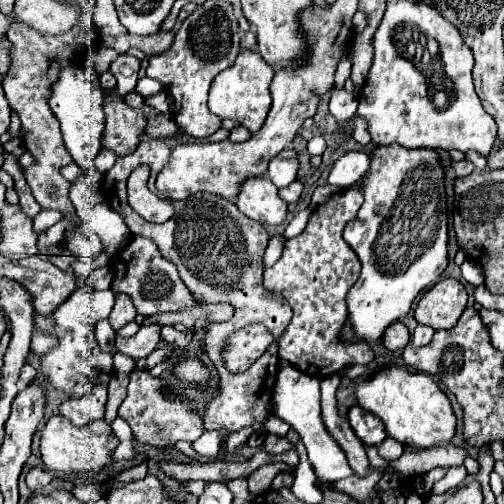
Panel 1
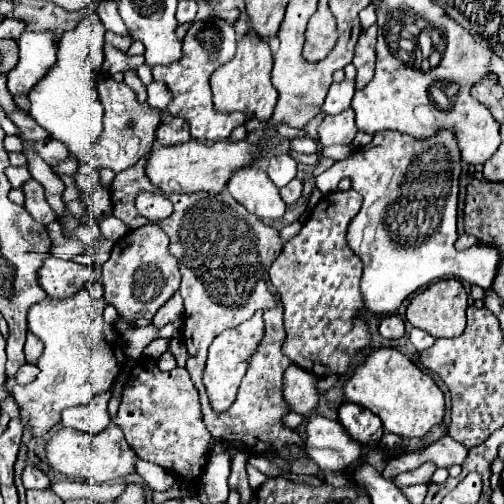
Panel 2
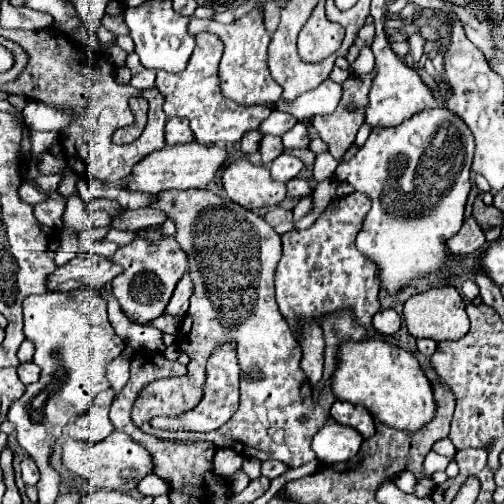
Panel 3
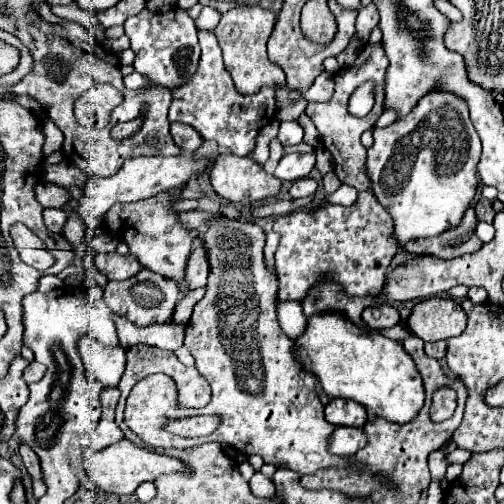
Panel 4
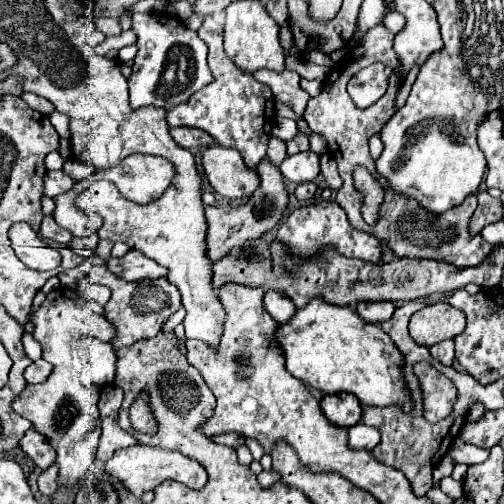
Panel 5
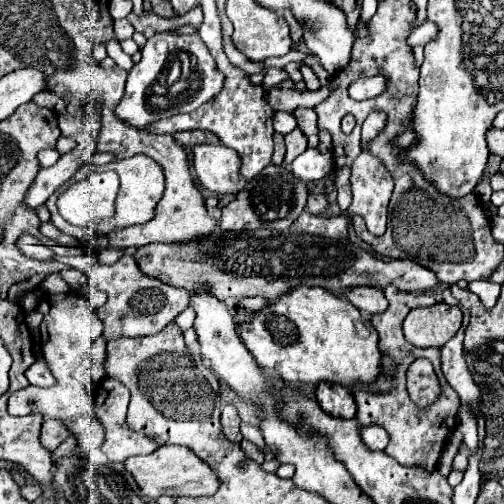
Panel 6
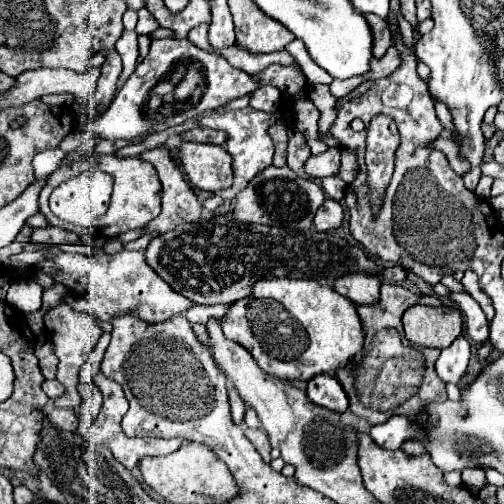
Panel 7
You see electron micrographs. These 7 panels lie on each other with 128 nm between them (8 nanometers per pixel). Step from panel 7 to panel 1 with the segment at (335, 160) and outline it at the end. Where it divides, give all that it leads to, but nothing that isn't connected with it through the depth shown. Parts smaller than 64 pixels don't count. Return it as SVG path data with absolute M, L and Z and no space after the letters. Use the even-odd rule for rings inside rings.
M292 148L282 150L280 154L276 154L270 160L268 178L276 184L276 188L284 188L290 182L294 182L296 172L298 172L298 156L296 156L296 152Z

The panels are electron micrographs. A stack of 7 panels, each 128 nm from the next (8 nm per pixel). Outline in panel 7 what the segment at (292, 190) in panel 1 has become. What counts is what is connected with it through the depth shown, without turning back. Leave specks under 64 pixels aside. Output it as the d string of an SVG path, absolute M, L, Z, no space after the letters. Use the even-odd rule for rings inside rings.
M326 200L320 208L320 212L316 212L316 220L314 220L314 226L316 230L320 232L326 232L326 230L336 230L342 226L342 220L344 220L344 210L342 206L336 202L336 200Z

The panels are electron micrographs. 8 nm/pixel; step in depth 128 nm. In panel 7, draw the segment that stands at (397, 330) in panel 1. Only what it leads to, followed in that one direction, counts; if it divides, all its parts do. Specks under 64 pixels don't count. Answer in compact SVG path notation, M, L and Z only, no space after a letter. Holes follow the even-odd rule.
M370 272L338 276L334 280L336 292L308 278L262 278L252 284L248 296L236 300L224 314L222 332L248 348L264 372L282 380L310 380L322 372L334 374L362 350L364 330L354 304L374 304L380 296L380 284L380 278Z

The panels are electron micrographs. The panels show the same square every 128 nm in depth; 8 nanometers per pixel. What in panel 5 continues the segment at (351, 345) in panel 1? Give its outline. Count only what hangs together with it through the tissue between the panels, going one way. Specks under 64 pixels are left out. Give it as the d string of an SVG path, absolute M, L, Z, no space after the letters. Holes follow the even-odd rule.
M318 202L318 204L306 204L294 212L290 212L290 216L278 226L278 234L276 238L280 242L284 242L288 246L288 250L294 256L314 256L322 250L322 246L326 244L334 244L336 250L344 256L350 258L362 258L362 260L370 260L370 262L378 262L380 260L380 252L382 252L382 242L376 240L374 236L360 232L356 228L350 226L346 212L336 204L336 202Z

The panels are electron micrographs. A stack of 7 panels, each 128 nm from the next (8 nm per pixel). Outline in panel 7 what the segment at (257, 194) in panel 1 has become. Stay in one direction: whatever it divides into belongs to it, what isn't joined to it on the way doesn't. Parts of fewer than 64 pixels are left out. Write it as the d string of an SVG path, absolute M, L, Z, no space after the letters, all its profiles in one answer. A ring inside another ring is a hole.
M182 142L178 154L188 180L196 188L218 192L232 186L232 158L222 146Z

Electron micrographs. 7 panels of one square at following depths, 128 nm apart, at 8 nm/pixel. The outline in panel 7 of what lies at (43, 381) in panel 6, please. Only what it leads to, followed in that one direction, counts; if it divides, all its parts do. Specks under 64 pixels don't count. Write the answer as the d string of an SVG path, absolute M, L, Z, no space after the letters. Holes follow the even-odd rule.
M44 380L42 390L48 394L50 400L54 400L54 398L58 398L58 396L64 394L64 386L58 380Z

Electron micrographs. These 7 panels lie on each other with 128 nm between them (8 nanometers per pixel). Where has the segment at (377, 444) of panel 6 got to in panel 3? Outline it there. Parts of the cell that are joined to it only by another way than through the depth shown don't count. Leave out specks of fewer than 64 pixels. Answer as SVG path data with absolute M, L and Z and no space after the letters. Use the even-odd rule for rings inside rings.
M330 420L312 440L312 450L316 452L318 460L322 464L334 464L344 462L360 450L362 444L360 432L356 432L350 426L342 426L336 420Z

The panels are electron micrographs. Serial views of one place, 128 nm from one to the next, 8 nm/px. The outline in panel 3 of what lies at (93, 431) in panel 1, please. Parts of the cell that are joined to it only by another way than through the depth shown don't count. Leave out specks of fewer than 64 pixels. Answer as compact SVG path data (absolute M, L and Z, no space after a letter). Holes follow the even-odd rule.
M112 432L106 440L100 444L88 444L88 442L78 442L78 440L68 440L62 448L62 460L64 466L78 474L82 480L86 480L92 488L104 488L108 490L110 486L118 486L114 490L128 492L138 486L138 482L154 472L152 456L146 448L136 444L132 438L128 438L124 432Z

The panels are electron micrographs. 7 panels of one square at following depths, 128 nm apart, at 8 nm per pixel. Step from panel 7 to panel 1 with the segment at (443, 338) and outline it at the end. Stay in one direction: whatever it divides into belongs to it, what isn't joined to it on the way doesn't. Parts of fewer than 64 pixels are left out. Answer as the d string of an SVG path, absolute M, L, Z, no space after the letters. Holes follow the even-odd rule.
M444 278L440 280L438 284L434 284L418 302L416 310L414 310L414 318L418 324L424 324L424 326L432 326L434 330L450 330L456 326L458 318L462 316L464 308L466 308L466 300L468 300L468 294L466 294L466 288L456 280L456 278Z

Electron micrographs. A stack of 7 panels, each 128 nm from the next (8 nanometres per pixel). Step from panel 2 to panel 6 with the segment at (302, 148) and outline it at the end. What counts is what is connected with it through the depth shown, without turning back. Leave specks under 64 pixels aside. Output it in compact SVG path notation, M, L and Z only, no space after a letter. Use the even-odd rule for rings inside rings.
M276 112L274 114L274 130L280 134L288 134L296 128L296 118L288 112Z

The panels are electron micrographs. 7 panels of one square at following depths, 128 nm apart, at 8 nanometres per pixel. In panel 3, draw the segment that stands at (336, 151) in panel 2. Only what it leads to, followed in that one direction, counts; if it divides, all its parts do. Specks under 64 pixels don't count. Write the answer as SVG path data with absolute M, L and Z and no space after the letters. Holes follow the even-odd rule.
M308 126L308 134L310 134L310 150L314 152L314 154L320 154L320 152L326 152L328 148L326 148L326 144L320 140L320 136L318 136L318 132L316 132L316 128L314 126Z

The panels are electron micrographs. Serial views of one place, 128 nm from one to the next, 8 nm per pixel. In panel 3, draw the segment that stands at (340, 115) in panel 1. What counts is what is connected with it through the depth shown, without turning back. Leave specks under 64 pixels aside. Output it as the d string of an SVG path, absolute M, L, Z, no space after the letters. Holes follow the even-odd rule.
M324 80L318 88L300 94L292 102L286 102L284 98L280 98L276 102L276 108L292 114L296 120L302 122L308 116L328 114L328 112L336 110L338 102L340 102L340 84L336 84L332 80Z

